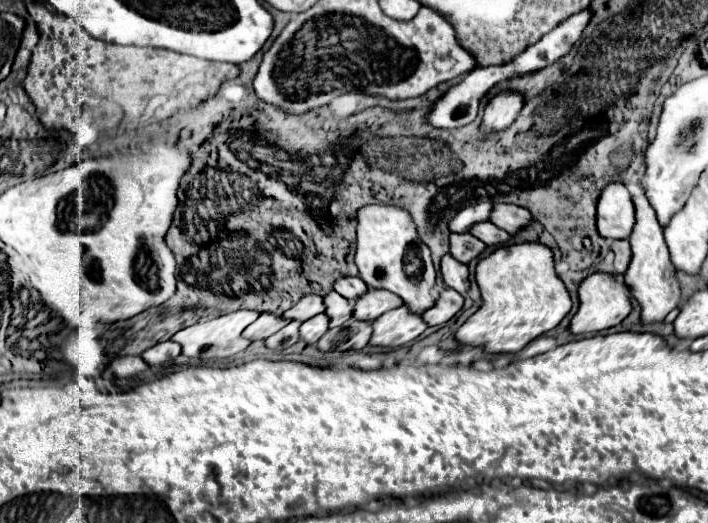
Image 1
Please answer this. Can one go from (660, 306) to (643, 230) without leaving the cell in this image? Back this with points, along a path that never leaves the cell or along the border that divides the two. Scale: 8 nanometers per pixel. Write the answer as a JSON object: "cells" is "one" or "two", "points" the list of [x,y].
{"cells":"one","points":[[662,285]]}

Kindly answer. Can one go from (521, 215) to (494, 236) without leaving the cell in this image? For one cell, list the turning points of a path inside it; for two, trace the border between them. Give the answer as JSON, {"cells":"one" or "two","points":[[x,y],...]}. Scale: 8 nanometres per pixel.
{"cells":"two","points":[[489,221],[492,222],[492,224],[495,224],[498,228],[501,228],[502,230],[509,232],[511,235]]}

